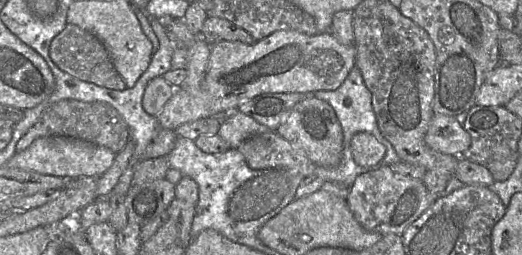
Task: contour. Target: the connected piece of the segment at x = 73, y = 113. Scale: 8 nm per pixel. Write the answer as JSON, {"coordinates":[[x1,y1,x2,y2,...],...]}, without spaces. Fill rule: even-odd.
{"coordinates":[[63,99,52,104,37,122,18,141,16,152,25,150,36,139,49,136,64,136,80,139,110,149,118,154,130,139,130,131,121,114,106,102,83,102]]}

